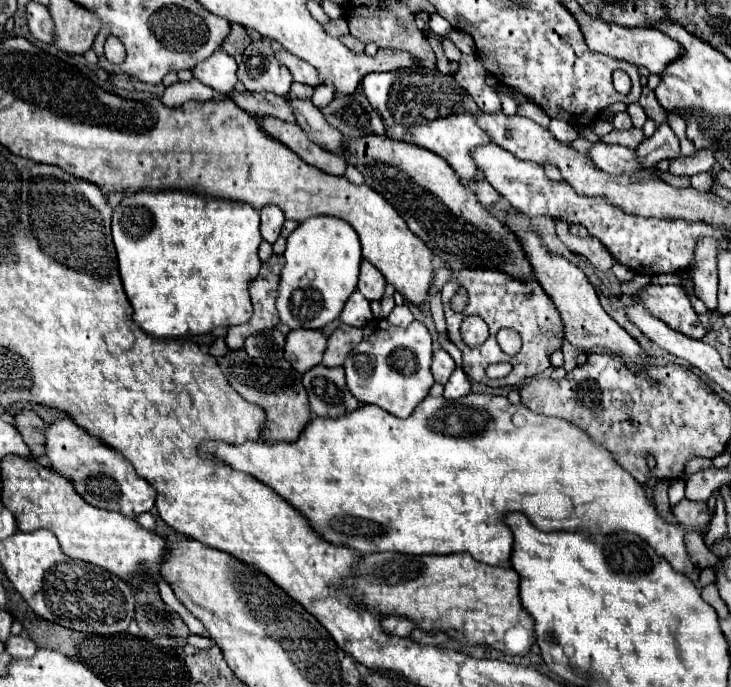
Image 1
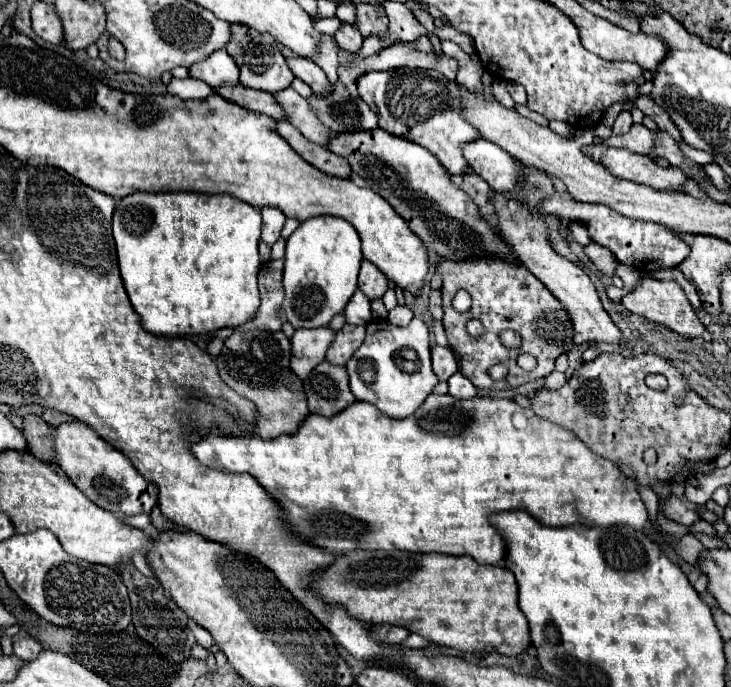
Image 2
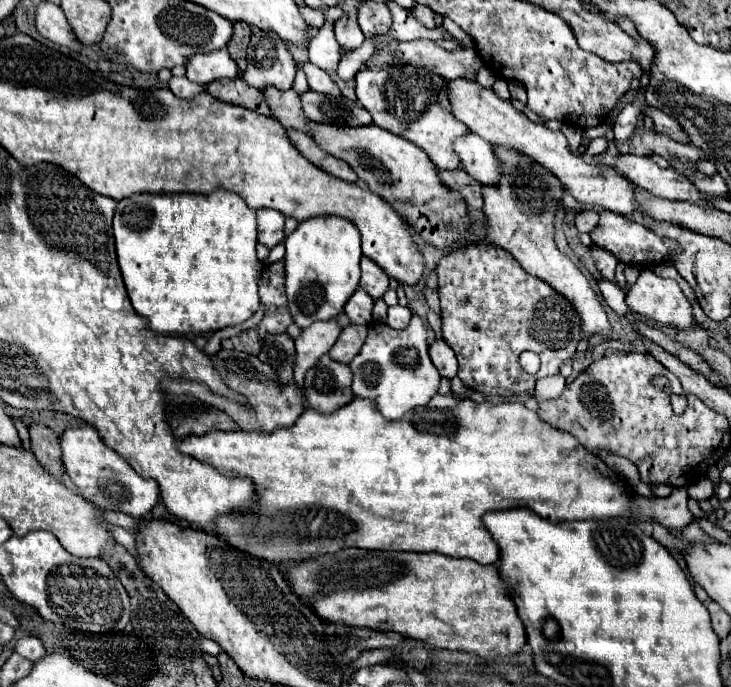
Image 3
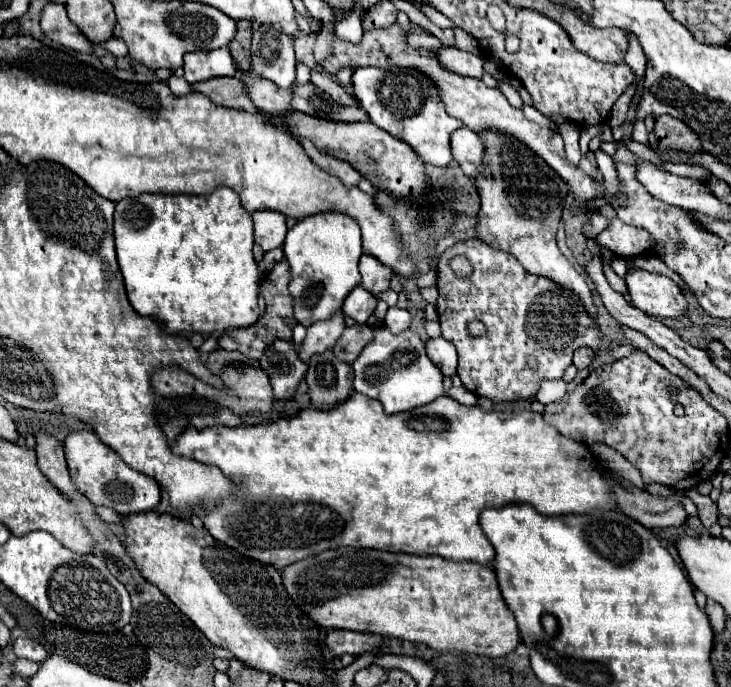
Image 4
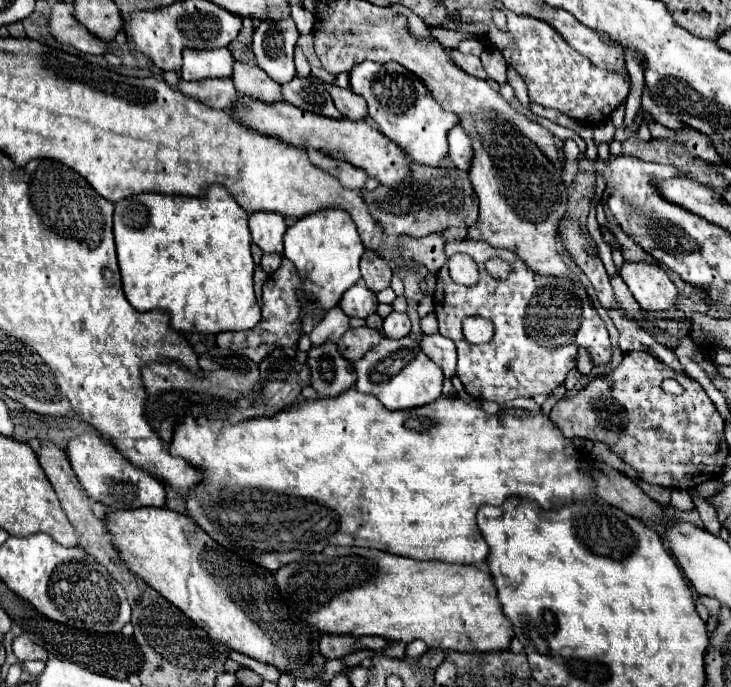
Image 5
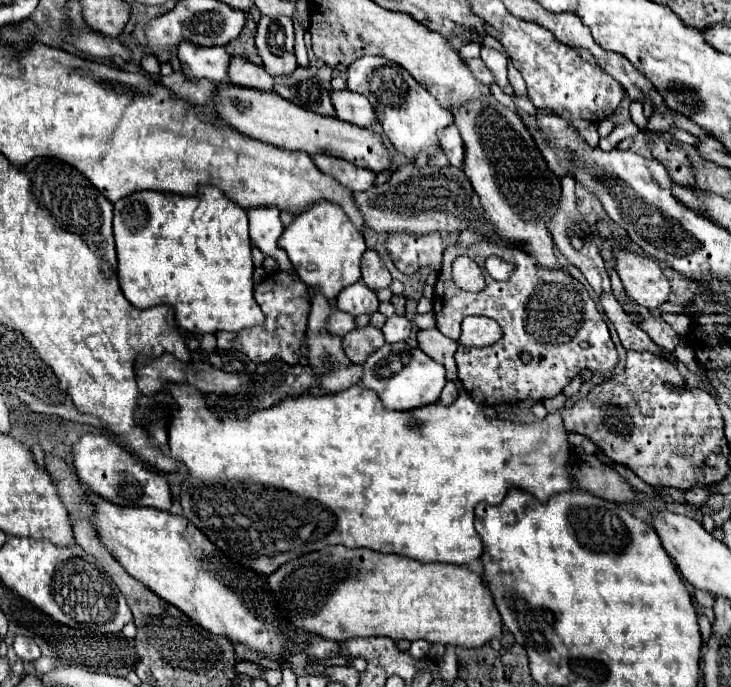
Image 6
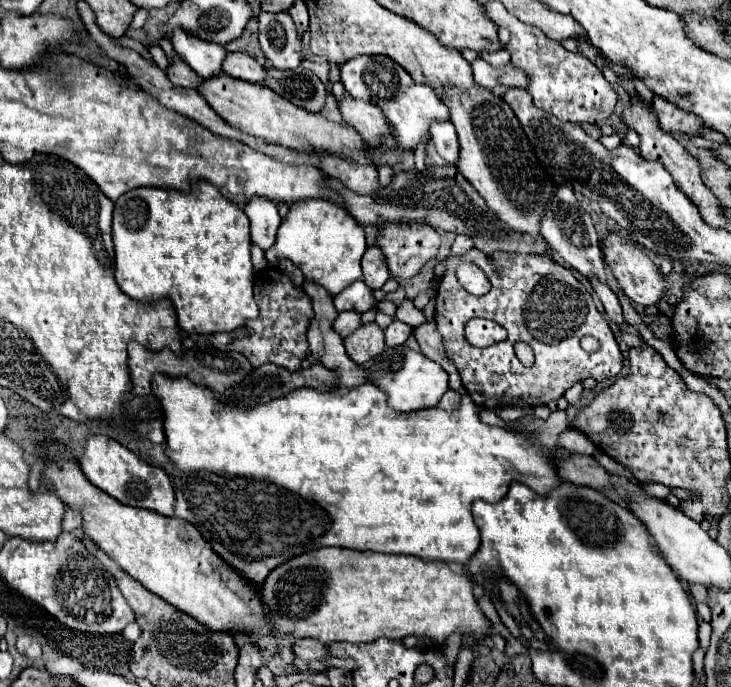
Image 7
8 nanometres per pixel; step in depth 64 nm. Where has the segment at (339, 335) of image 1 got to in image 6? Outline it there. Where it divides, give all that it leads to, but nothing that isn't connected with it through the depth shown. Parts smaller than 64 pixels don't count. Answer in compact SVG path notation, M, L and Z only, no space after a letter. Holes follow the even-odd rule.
M372 324L364 328L354 328L348 336L342 338L344 352L354 364L364 364L366 358L384 344L384 334L380 328L374 328Z

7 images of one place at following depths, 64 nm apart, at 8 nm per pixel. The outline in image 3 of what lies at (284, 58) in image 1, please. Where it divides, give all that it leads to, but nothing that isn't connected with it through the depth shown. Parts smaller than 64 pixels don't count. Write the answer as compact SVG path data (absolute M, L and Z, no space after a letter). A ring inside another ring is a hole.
M308 62L308 64L300 64L300 68L304 70L304 74L306 74L308 84L310 84L312 90L324 92L324 94L334 96L334 98L340 96L340 88L336 86L336 82L334 82L324 70L320 70L318 66L314 66L314 64L310 64L310 62Z

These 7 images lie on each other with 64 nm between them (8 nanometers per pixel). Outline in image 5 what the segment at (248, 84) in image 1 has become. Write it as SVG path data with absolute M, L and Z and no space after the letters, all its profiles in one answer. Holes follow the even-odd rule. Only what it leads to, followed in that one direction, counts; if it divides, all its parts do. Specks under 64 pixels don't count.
M292 18L284 20L262 20L254 32L254 56L258 66L284 84L296 76L294 68L294 44L298 40L298 30Z

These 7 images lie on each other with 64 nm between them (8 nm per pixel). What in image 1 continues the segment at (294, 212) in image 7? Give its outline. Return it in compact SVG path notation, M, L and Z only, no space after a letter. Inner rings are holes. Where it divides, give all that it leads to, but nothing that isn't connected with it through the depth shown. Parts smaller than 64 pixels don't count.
M334 216L308 218L288 236L284 258L286 264L282 268L278 288L280 296L276 300L280 322L298 330L324 328L336 320L358 284L362 254L356 230L346 220Z

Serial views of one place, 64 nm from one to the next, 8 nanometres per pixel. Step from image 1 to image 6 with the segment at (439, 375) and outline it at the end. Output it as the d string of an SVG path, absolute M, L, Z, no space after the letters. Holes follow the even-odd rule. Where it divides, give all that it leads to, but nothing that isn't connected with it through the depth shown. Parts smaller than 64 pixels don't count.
M428 328L428 330L418 330L418 346L424 354L428 354L432 360L440 362L446 368L448 380L456 380L456 362L454 362L454 352L456 352L456 342L450 338L444 338L438 328Z

